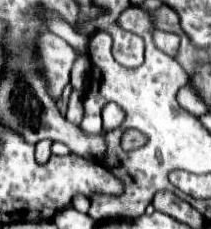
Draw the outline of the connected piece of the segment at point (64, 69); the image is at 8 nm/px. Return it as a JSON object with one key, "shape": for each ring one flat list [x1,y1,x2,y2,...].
{"shape":[[48,30,42,32,38,48,46,80,50,84,50,92,52,96,60,96,62,88,70,82,70,70,78,58,78,52,66,40,58,38]]}

